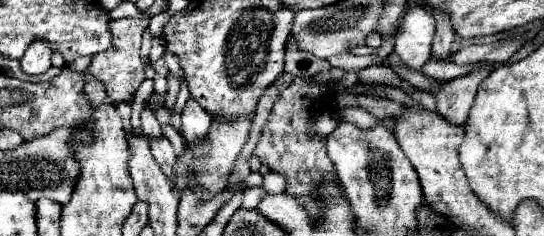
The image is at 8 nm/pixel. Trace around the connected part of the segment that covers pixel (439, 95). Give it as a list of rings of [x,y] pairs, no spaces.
[[[485,63],[483,67],[477,67],[467,75],[449,81],[439,81],[423,75],[421,71],[411,71],[411,69],[409,71],[397,69],[395,73],[419,89],[429,89],[437,101],[437,111],[451,123],[463,125],[467,121],[469,109],[473,107],[479,83],[493,71],[493,67],[495,67],[493,63]]]

